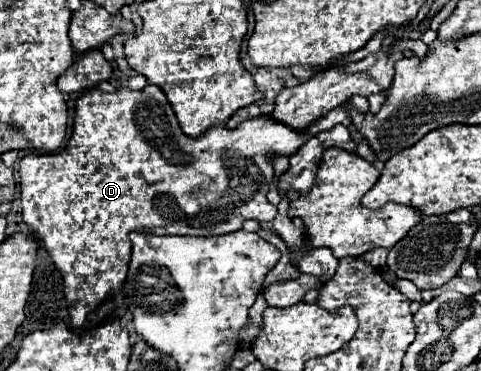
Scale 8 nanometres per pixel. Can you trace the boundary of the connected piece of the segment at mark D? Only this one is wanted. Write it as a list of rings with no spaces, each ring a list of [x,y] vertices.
[[[148,85],[142,91],[118,89],[114,93],[102,93],[100,89],[94,89],[84,93],[76,101],[74,133],[66,149],[52,155],[28,153],[20,159],[22,217],[30,227],[30,233],[36,235],[56,269],[62,273],[72,325],[82,327],[86,317],[96,311],[106,297],[120,291],[128,273],[132,248],[129,235],[132,231],[208,237],[238,231],[244,219],[274,219],[276,207],[266,199],[274,181],[274,161],[278,157],[296,155],[310,137],[324,129],[332,129],[336,123],[352,125],[352,109],[368,113],[366,97],[352,95],[304,131],[290,129],[268,115],[260,115],[246,119],[246,123],[240,123],[232,131],[218,125],[208,129],[202,137],[192,139],[182,133],[172,105],[156,85]]]

